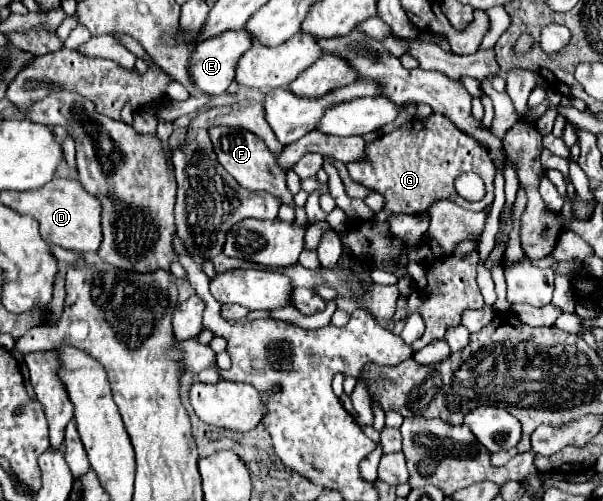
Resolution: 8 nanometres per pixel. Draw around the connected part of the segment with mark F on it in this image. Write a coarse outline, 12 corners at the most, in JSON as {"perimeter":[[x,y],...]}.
{"perimeter":[[212,127],[220,165],[248,191],[266,191],[294,209],[286,173],[262,139],[238,127]]}

